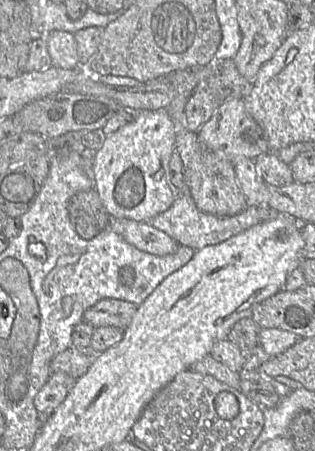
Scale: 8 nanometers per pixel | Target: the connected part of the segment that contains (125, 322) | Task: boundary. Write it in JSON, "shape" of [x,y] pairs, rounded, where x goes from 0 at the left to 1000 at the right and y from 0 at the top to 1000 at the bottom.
{"shape":[[[330,661],[279,683],[263,710],[295,725],[359,723],[400,732],[429,698],[438,678],[422,670],[362,661]]]}

